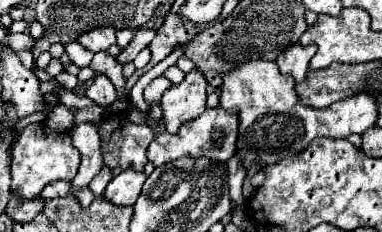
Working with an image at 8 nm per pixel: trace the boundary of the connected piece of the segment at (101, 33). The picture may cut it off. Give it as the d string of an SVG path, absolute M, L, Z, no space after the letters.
M95 28L95 30L85 32L77 42L91 52L101 52L101 50L107 50L111 44L115 44L115 30L113 28Z

